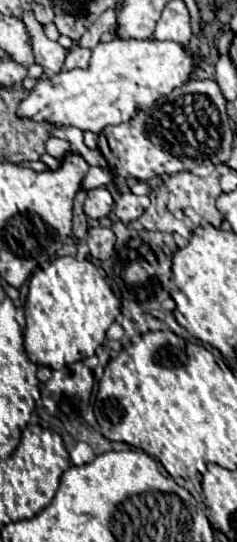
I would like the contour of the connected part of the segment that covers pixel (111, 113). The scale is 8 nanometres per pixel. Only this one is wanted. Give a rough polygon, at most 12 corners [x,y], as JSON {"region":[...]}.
{"region":[[174,41],[98,43],[16,115],[100,133],[190,79]]}

